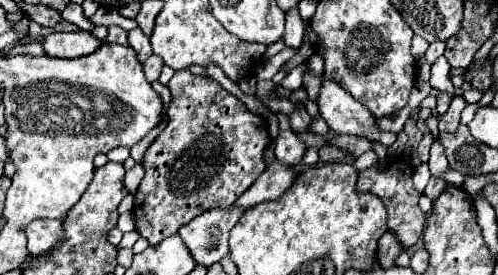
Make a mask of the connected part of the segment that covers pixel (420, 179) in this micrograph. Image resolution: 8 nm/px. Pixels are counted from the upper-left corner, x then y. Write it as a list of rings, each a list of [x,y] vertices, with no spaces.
[[[424,163],[424,165],[420,165],[420,167],[416,167],[416,171],[414,171],[414,187],[420,191],[420,195],[424,195],[424,189],[426,189],[426,183],[428,183],[428,179],[430,179],[430,171],[428,171],[428,165]]]

